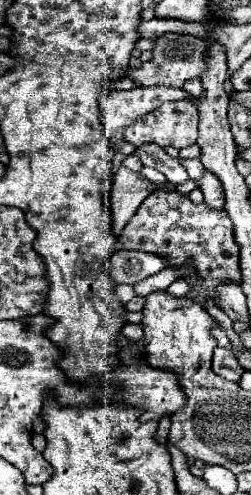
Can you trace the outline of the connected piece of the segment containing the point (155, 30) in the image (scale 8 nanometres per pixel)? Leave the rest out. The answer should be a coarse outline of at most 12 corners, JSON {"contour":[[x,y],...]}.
{"contour":[[177,19],[141,23],[141,35],[157,39],[165,33],[207,35],[201,23]]}

